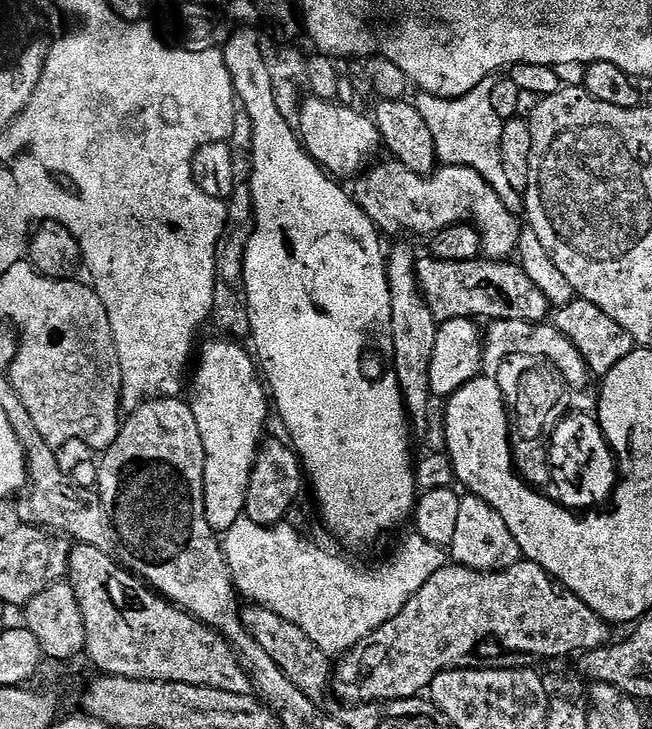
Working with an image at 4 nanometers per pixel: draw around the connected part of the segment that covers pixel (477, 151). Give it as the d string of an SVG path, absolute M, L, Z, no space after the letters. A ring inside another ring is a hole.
M488 84L474 86L470 94L453 100L438 98L429 92L420 92L417 97L414 105L434 136L439 163L444 166L462 166L480 174L494 190L494 194L498 194L498 198L506 202L506 210L519 217L524 212L524 197L514 190L514 186L510 186L510 181L506 178L506 169L502 167L500 143L504 121L494 114L493 103L488 104L491 100Z

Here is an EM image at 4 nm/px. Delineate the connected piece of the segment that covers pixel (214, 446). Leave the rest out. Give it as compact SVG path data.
M220 339L224 340L208 340L205 344L203 341L199 345L198 359L190 376L190 403L194 422L198 422L198 434L202 434L202 446L206 450L206 522L210 522L216 533L223 534L244 515L248 479L265 435L264 423L268 420L270 400L253 353L235 339Z

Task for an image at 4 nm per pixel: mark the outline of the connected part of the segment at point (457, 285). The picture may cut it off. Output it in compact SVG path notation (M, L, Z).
M424 254L417 259L416 277L430 314L434 314L438 322L454 318L479 318L484 322L517 320L539 324L547 321L550 316L546 294L542 294L542 290L538 290L538 286L534 286L534 282L526 278L524 269L516 262L487 258L470 262L446 262Z

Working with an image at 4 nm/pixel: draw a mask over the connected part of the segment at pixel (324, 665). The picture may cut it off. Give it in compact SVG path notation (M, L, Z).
M252 604L248 609L243 609L240 620L254 642L258 642L258 646L262 646L262 650L266 650L270 658L274 658L278 670L282 670L282 674L286 674L286 678L290 678L290 682L294 682L298 690L305 692L311 700L323 701L324 691L327 688L329 691L334 680L334 664L333 661L328 661L331 660L329 653L310 642L310 638L306 638L306 634L302 634L302 630L294 626L294 622L286 622L286 618L274 614L274 610L263 608L261 604Z

